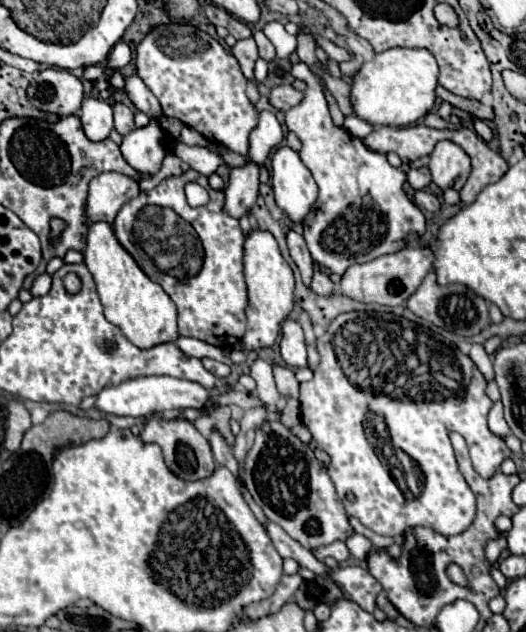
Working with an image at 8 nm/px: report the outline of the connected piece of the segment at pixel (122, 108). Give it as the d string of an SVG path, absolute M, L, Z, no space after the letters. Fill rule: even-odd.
M116 103L114 105L114 127L120 135L128 135L136 129L134 125L134 113L130 111L128 105L124 103Z

